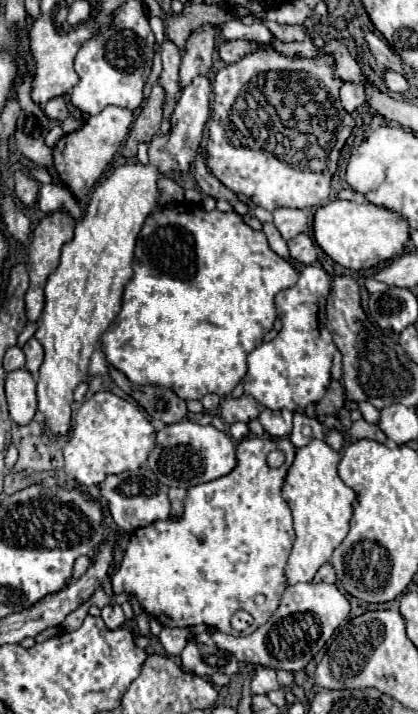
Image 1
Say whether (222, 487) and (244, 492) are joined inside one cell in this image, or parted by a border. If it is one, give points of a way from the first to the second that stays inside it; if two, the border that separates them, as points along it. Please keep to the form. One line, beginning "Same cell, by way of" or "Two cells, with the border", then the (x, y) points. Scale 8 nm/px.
Same cell, by way of (244, 491)

